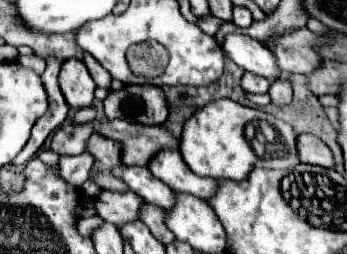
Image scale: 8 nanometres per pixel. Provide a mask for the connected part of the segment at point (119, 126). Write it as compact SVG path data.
M108 120L94 130L122 144L122 164L146 166L150 158L164 148L178 148L178 140L162 126L144 126L128 120Z

